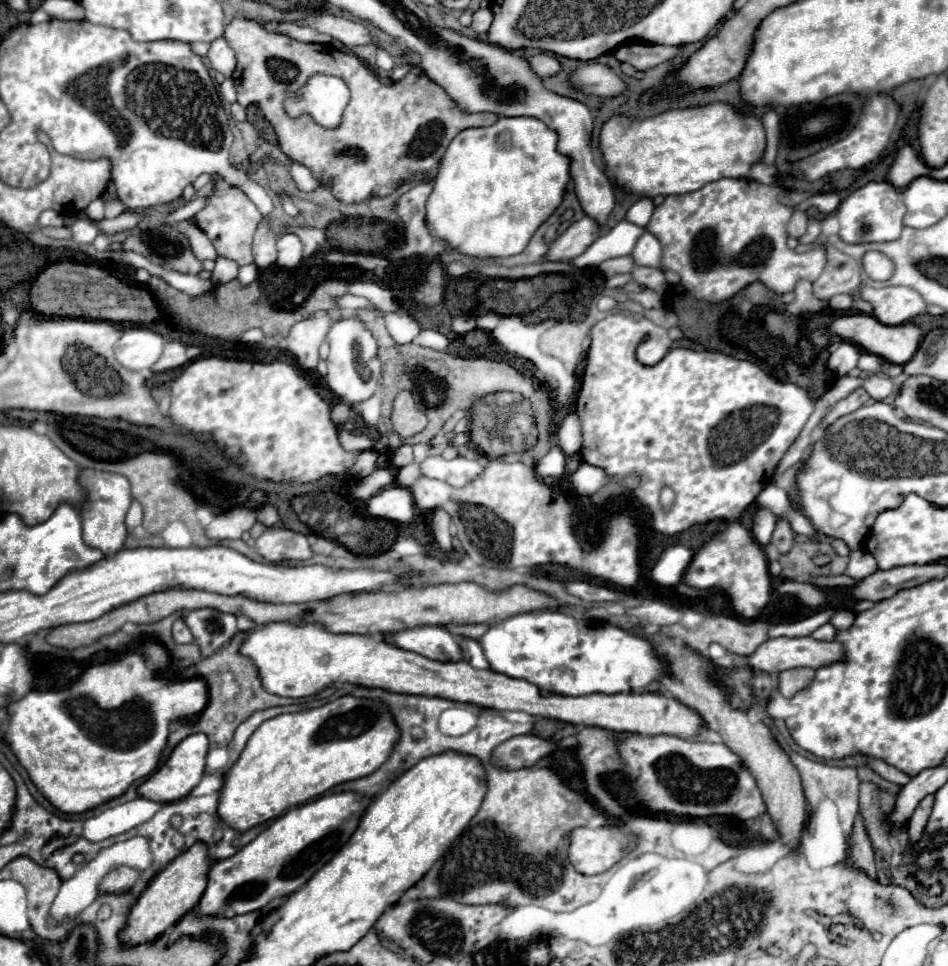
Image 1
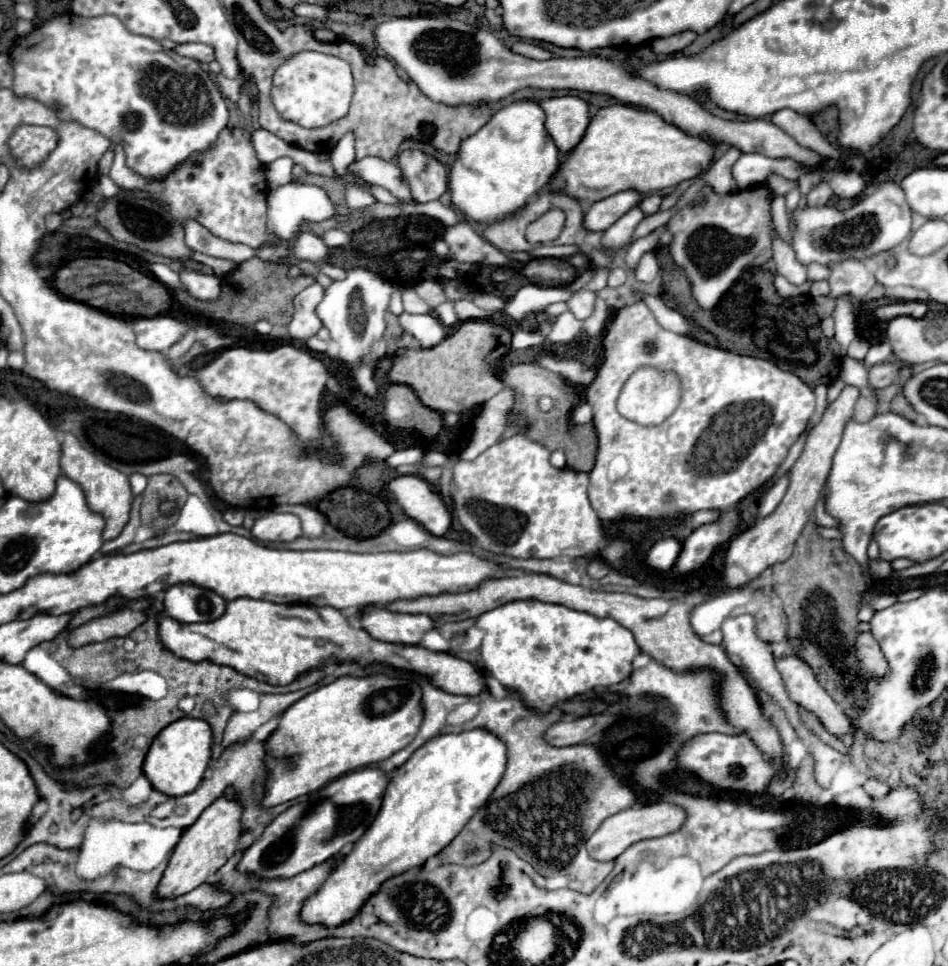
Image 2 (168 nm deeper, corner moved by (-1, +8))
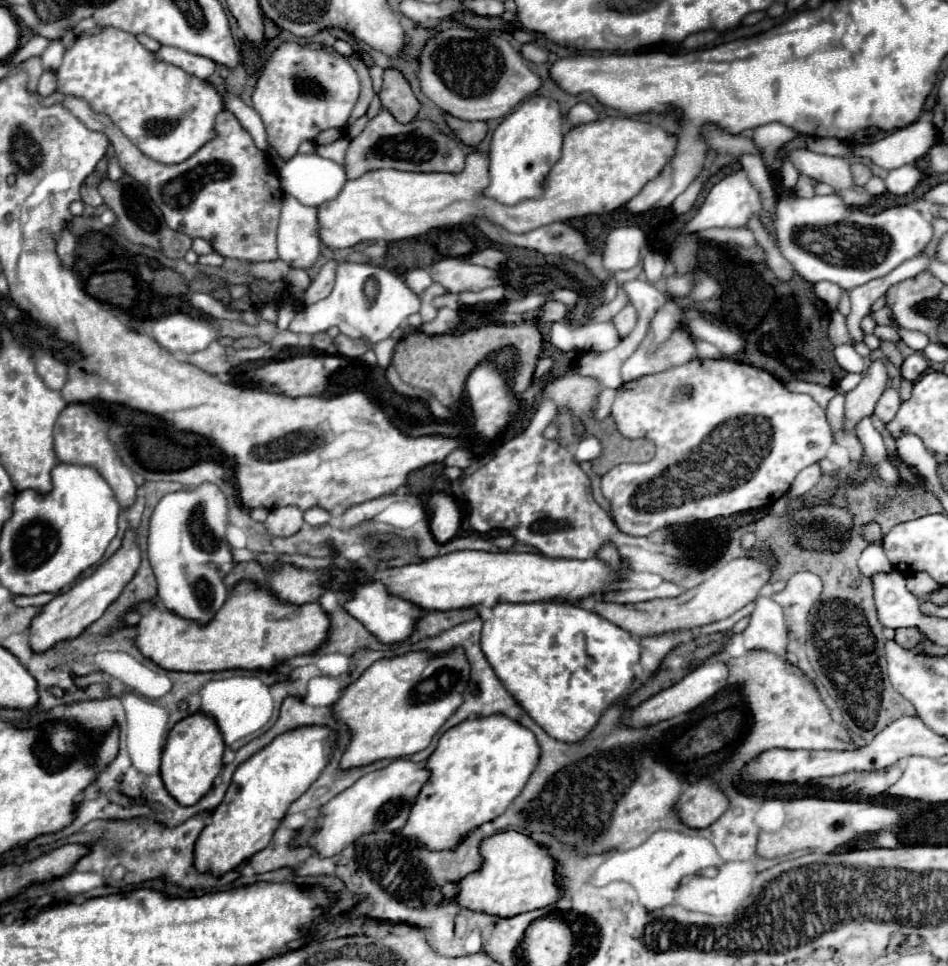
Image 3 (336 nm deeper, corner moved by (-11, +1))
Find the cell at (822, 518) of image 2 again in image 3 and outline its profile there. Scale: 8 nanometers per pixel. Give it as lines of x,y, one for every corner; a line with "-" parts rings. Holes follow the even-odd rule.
871,522
862,526
862,535
873,544
882,545
883,543
881,527
879,524
876,524
876,522

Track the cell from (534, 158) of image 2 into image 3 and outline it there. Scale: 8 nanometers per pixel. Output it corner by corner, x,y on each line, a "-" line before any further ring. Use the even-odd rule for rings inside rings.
541,95
523,101
493,131
489,147
489,185
483,195
503,205
517,205
519,201
543,195
545,177
561,157
563,137
565,129
557,101

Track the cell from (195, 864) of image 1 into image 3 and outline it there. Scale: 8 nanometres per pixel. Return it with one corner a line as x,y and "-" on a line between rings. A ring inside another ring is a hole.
301,727
275,737
273,743
263,747
263,751
239,765
225,799
207,817
209,821
195,843
193,865
197,873
221,877
257,851
265,849
287,807
319,777
321,769
327,765
333,753
333,741
335,735
327,727

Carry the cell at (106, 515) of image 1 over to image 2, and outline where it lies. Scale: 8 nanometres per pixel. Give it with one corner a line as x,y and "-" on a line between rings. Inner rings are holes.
65,432
63,442
61,442
61,472
65,476
69,476
71,480
75,480
77,484
81,484
83,490
85,490
89,508
93,512
99,512
99,514
105,516
107,526
105,526
103,538
105,540
117,538
119,532
123,530
123,526
129,520
129,510
131,510
131,502
133,502
129,478
123,472
117,472
117,468
99,460
93,452
81,448
81,442
71,432

